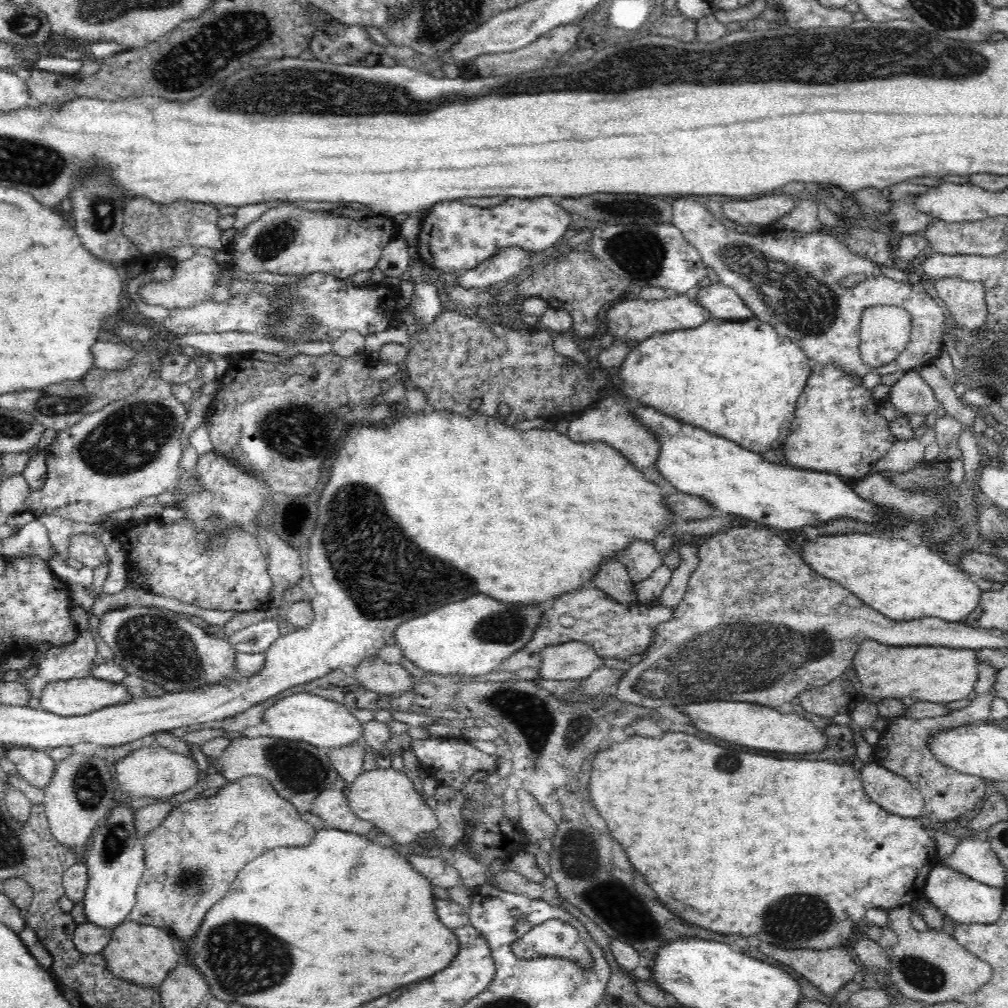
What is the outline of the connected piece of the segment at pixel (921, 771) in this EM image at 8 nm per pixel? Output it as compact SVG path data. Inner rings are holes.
M984 664L986 668L978 673L978 680L974 686L976 697L969 705L960 710L949 711L944 716L934 716L921 719L906 717L892 717L888 719L886 729L880 740L874 746L875 760L892 772L906 777L925 799L924 816L933 821L960 819L964 814L973 810L976 802L987 799L990 792L989 782L982 777L964 775L953 768L943 765L932 754L929 740L940 731L960 728L962 725L979 725L991 722L990 709L992 708L994 682L996 682L997 668Z

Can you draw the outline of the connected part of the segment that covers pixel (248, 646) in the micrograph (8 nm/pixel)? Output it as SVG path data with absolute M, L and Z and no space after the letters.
M269 611L262 622L239 630L233 634L229 641L238 653L265 653L269 646L280 636L282 621L275 615L275 611Z

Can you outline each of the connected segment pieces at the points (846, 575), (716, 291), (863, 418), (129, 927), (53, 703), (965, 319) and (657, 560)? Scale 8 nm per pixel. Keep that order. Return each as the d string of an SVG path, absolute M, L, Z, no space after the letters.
M866 533L822 535L804 544L801 557L812 570L835 580L892 620L934 616L960 622L982 602L983 590L974 576L944 559L934 546L923 543L914 545L905 539Z
M720 283L698 288L692 293L698 305L710 311L712 318L726 321L743 321L751 318L752 310L744 304L742 297L734 289Z
M832 363L814 364L809 377L808 386L798 398L795 417L783 444L784 457L789 466L852 478L866 477L872 472L878 472L876 464L897 440L888 429L888 420L876 413L880 403L870 397L871 390L862 386L862 377L848 375Z
M128 920L115 929L110 944L106 945L102 952L108 971L133 985L160 988L167 976L180 963L176 942L168 932L154 925L142 925Z
M74 677L68 680L49 682L41 691L39 708L58 716L84 716L101 708L127 703L132 700L125 685L102 680L98 677Z
M946 277L935 282L936 296L946 304L958 327L978 328L986 324L988 309L985 286L958 277Z
M640 541L634 542L624 554L621 554L620 562L626 565L630 580L636 584L648 580L652 572L656 572L662 566L662 557L652 543Z

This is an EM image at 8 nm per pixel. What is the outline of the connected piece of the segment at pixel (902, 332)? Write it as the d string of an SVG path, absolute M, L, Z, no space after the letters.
M874 304L864 308L860 326L860 351L868 366L882 367L897 362L899 355L906 349L912 338L912 316L901 306Z

